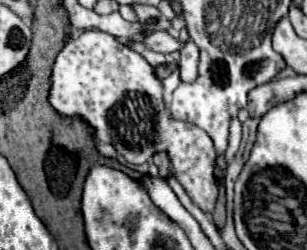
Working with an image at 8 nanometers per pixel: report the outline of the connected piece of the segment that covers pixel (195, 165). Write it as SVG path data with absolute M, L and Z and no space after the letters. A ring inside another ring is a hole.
M82 31L74 39L70 39L64 49L60 51L56 63L54 63L54 73L52 73L52 89L50 89L50 103L60 115L80 115L86 123L92 125L94 137L100 143L112 143L118 153L132 165L140 165L152 159L156 151L168 153L172 161L172 169L178 177L178 181L184 185L186 193L190 199L204 211L212 213L216 197L218 197L218 187L214 179L214 163L216 163L216 149L208 133L204 133L200 127L186 123L186 121L176 121L168 113L164 99L162 99L162 83L154 75L152 65L136 51L120 43L116 37L104 31Z

